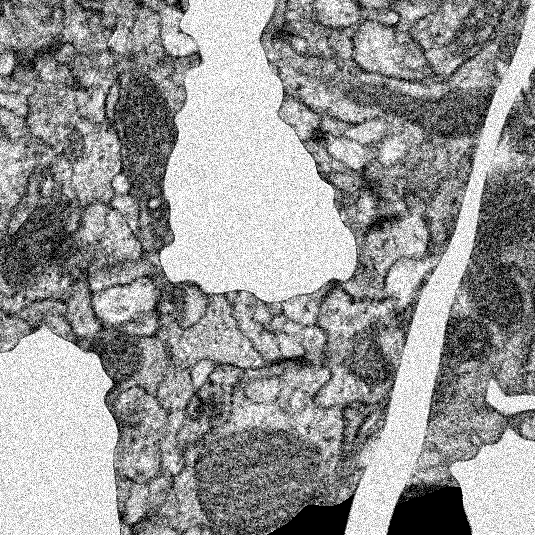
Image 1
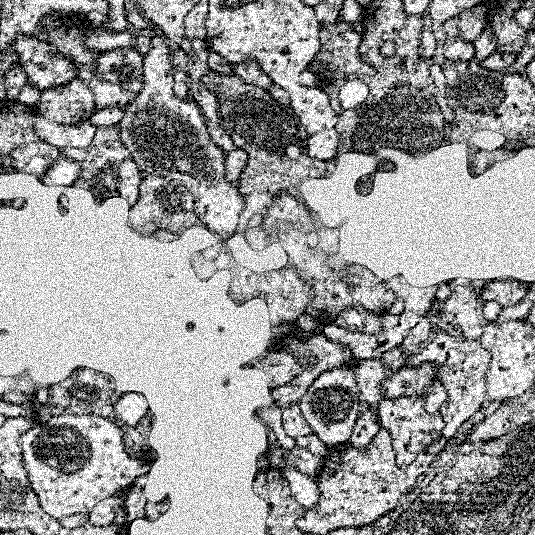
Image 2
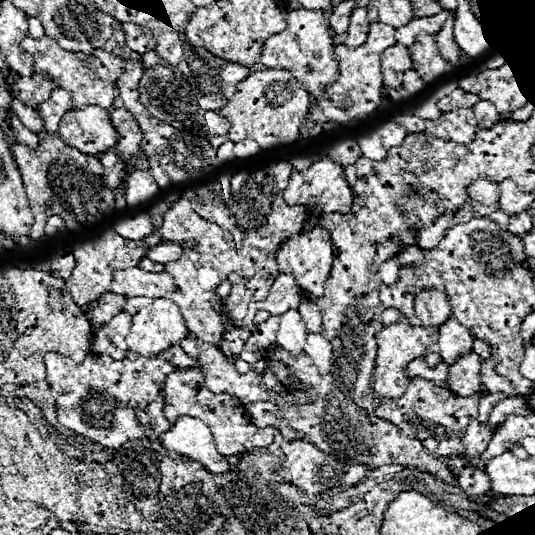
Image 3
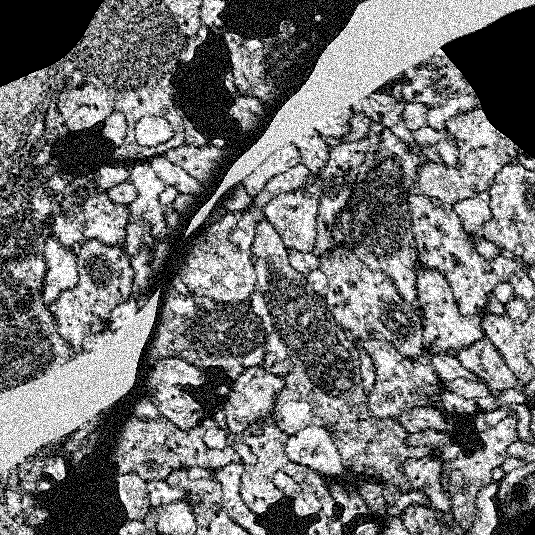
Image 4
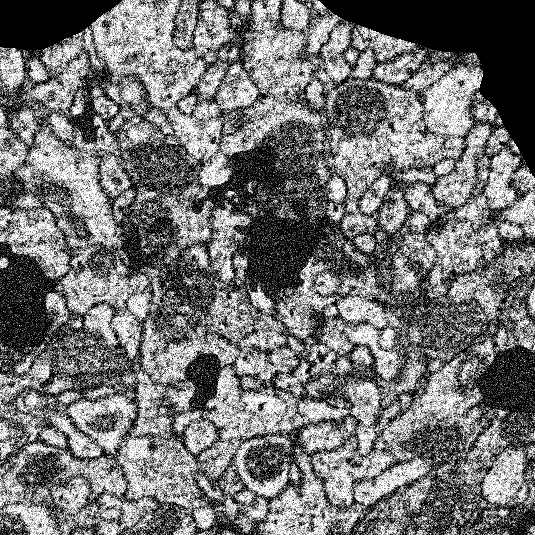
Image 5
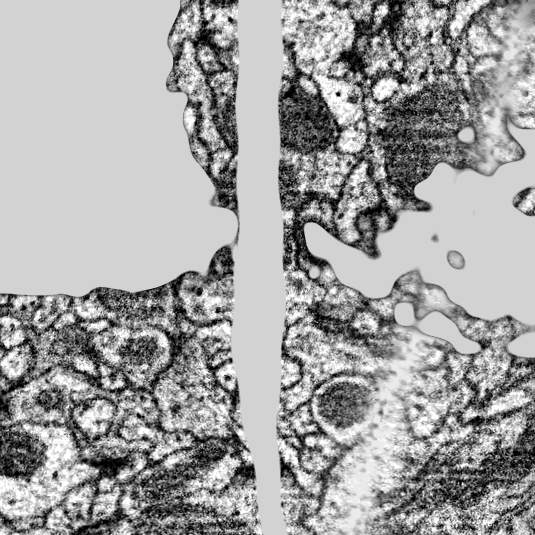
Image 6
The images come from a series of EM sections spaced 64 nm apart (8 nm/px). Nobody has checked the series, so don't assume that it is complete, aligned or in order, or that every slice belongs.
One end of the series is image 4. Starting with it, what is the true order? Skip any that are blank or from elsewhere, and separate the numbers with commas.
4, 1, 3, 5, 6, 2

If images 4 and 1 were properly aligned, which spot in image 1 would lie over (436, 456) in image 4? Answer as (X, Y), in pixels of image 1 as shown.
(58, 40)

